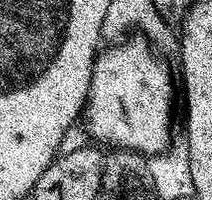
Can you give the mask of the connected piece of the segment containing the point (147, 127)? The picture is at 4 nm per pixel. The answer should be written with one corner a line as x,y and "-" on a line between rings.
131,35
126,39
120,40
118,43
108,44
106,47
100,48
95,54
95,62
93,63
93,71
91,72
91,86
87,92
87,103
85,106
85,128
92,142
98,143
103,147
110,147
114,150
127,150
142,155
156,155
166,152
172,144
173,135
171,135
171,100
177,95
177,85
171,82
171,69
162,61
164,58
153,48
151,41
143,35

